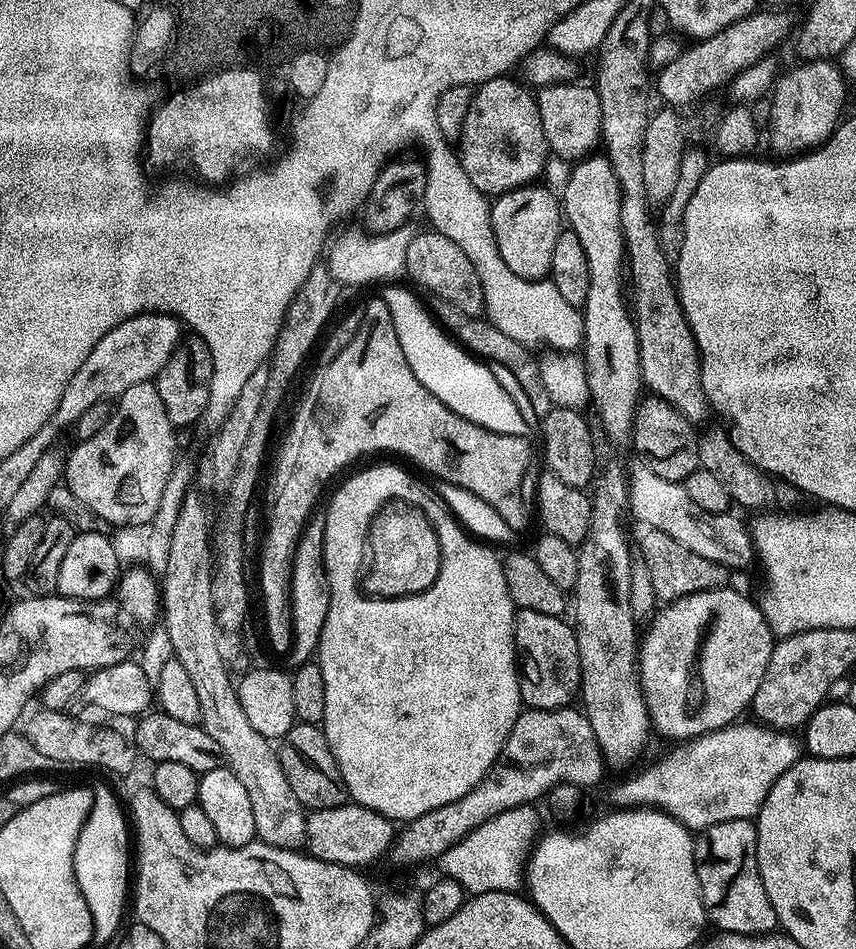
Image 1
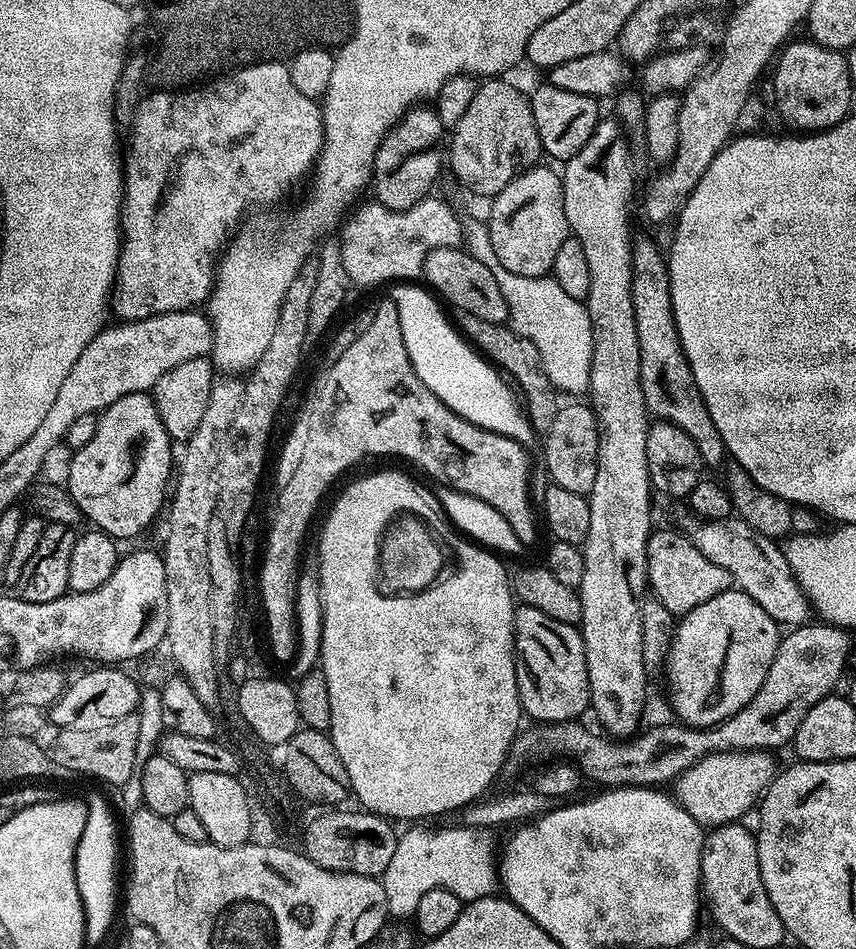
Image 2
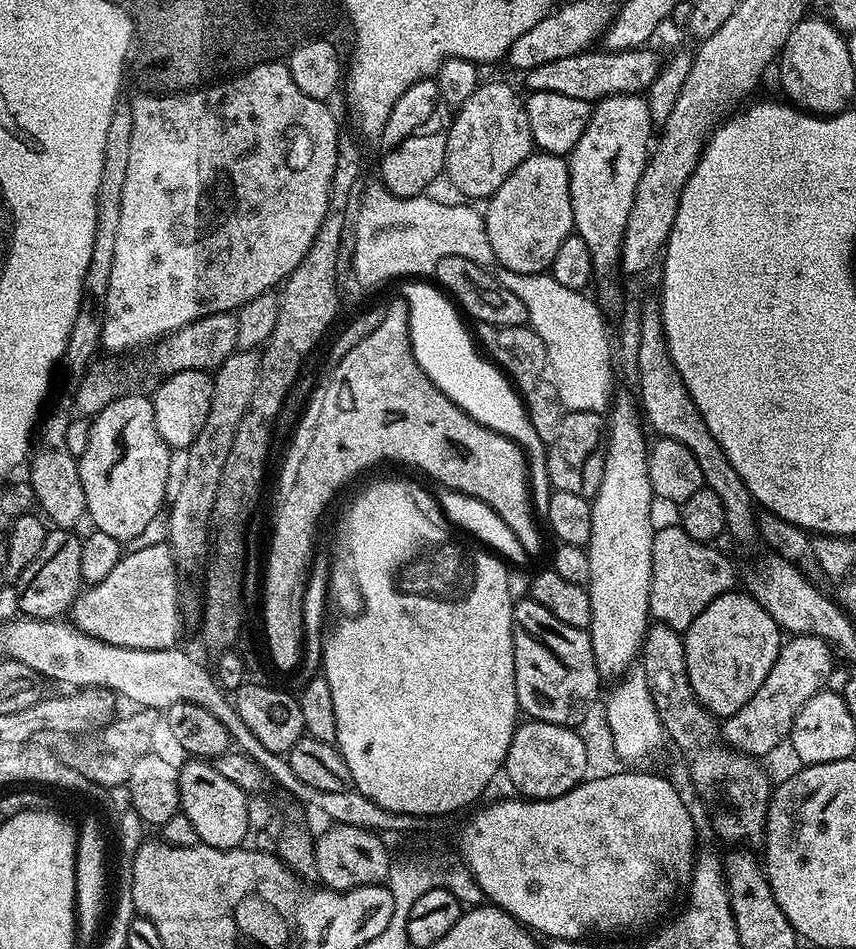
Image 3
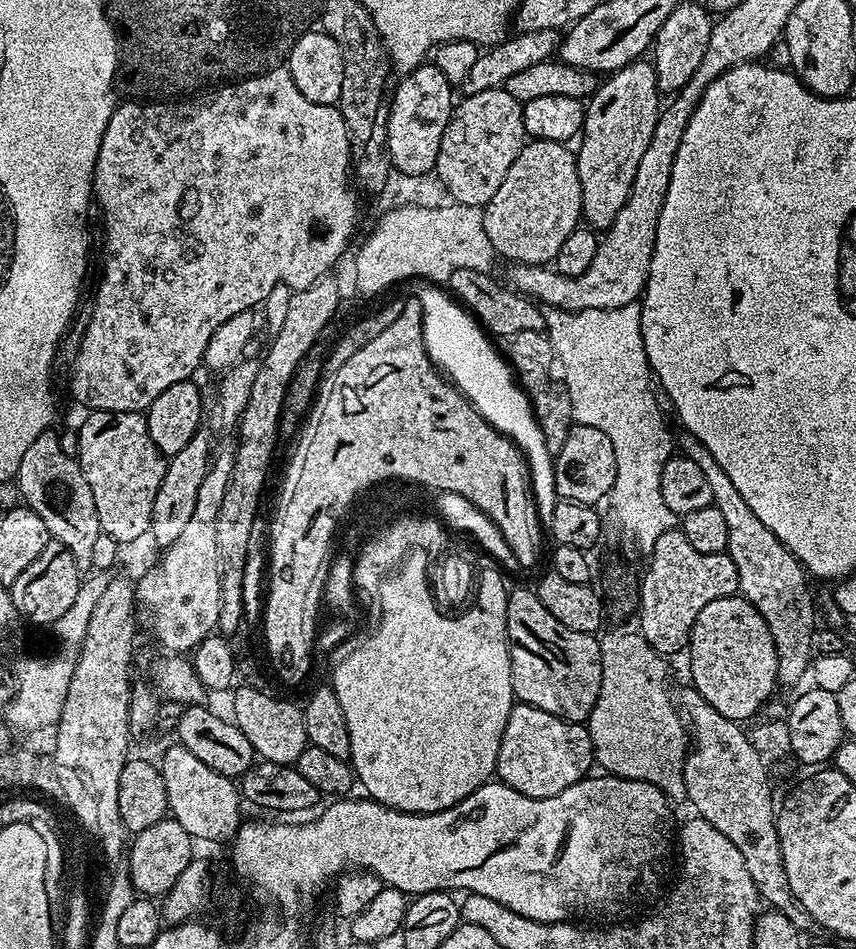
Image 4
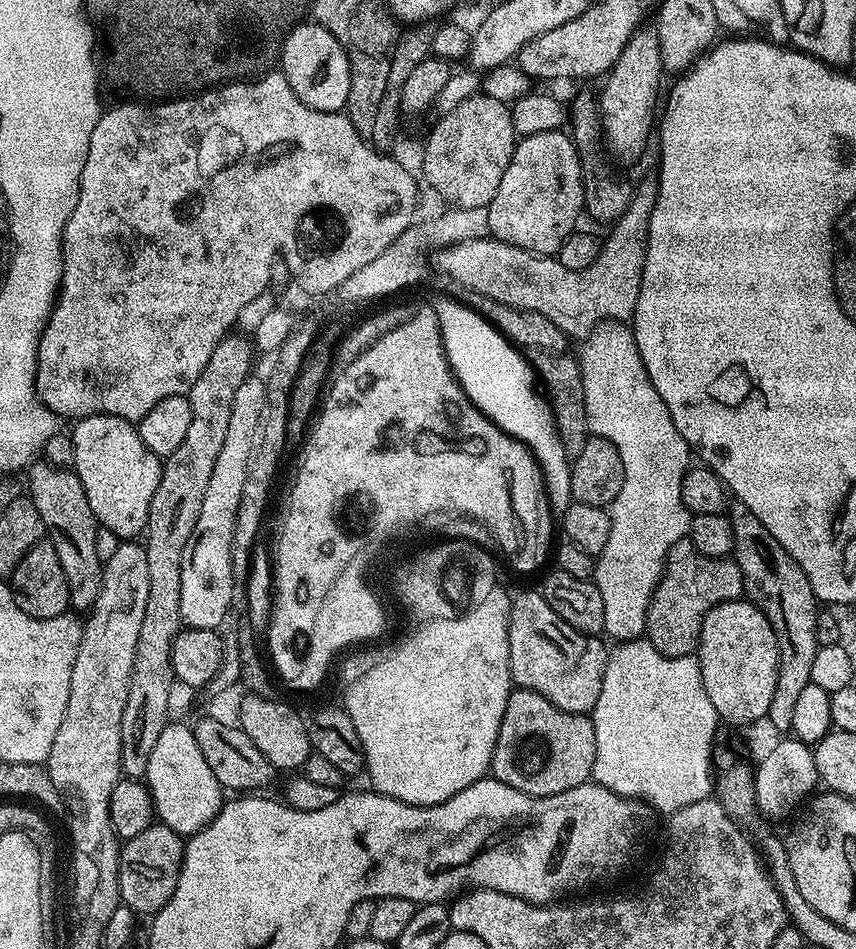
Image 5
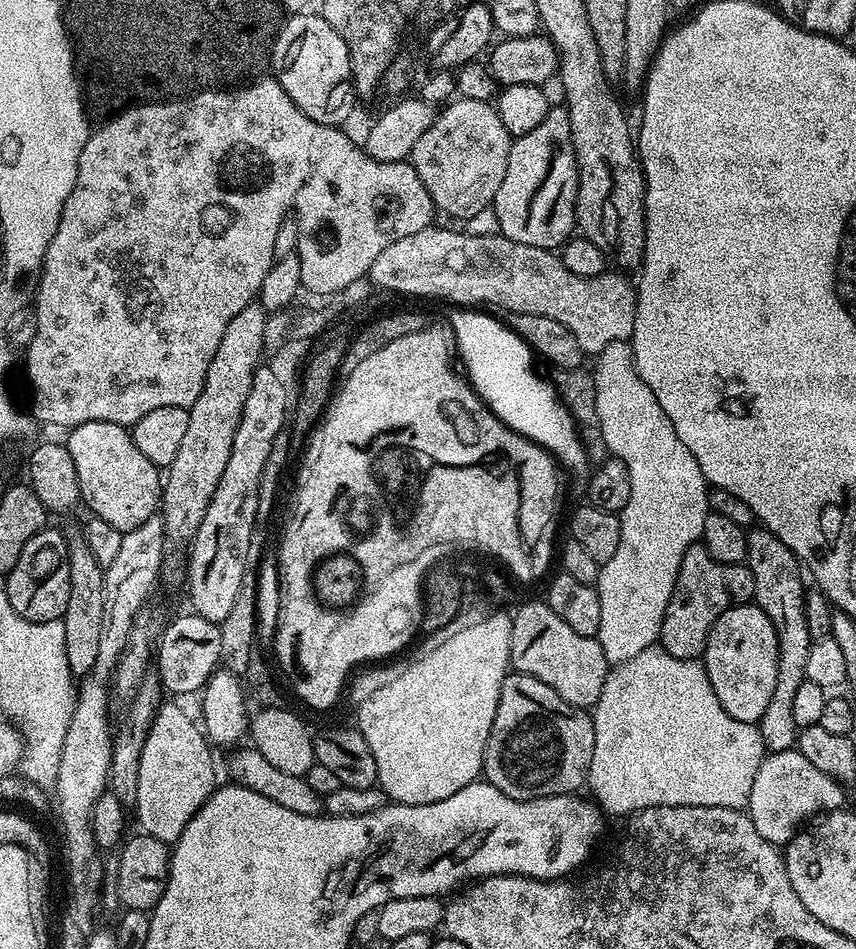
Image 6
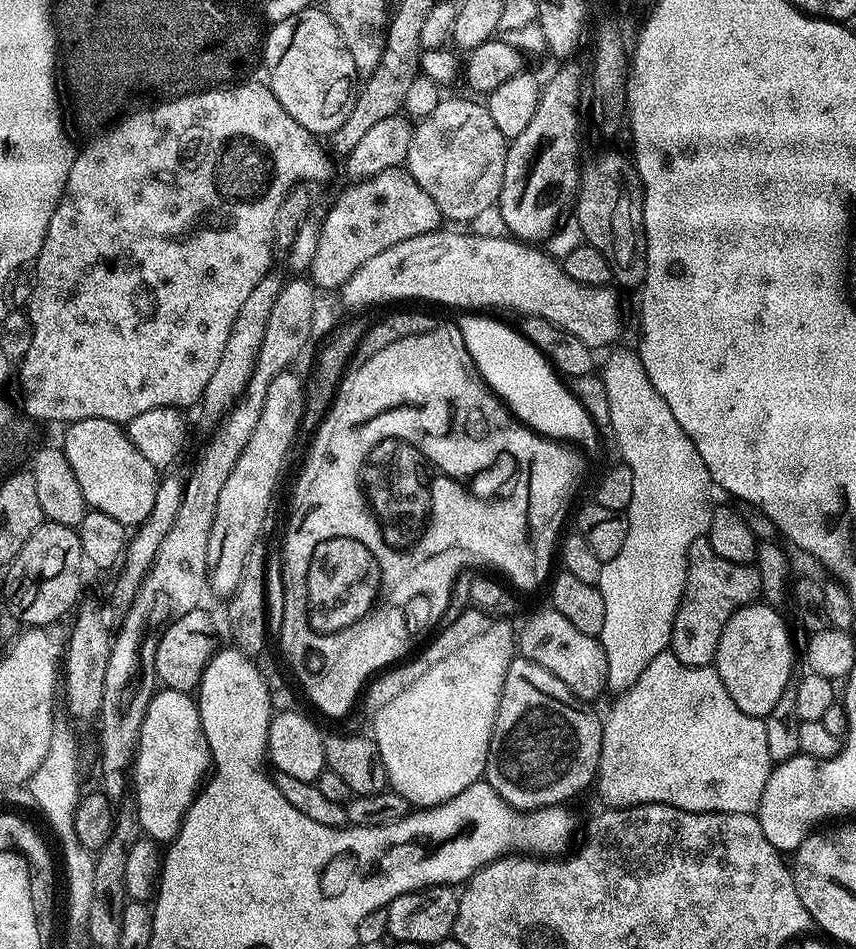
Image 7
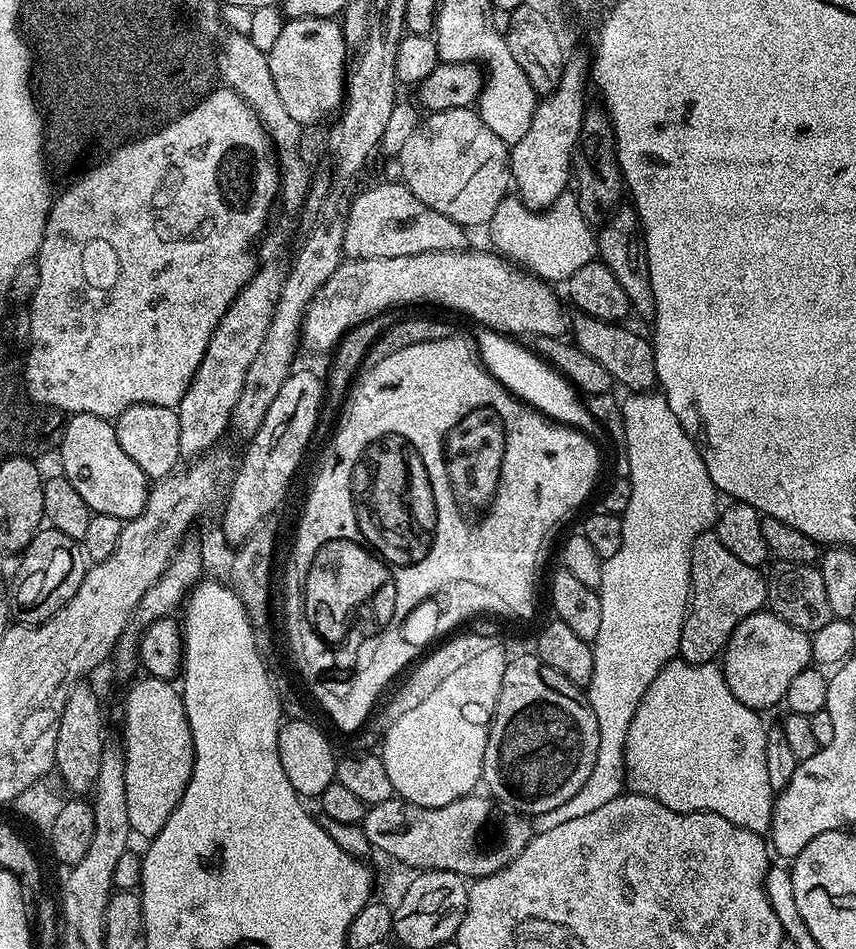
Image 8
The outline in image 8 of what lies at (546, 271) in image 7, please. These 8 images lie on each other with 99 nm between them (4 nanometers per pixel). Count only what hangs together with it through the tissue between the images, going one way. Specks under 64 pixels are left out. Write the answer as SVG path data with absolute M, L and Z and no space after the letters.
M495 251L488 252L423 252L413 256L399 256L398 258L374 258L373 260L348 260L341 263L339 270L328 279L314 294L308 312L304 316L302 340L316 352L331 353L336 343L343 338L358 322L366 322L379 312L395 309L395 304L416 304L419 300L429 300L430 303L445 304L456 312L465 312L473 316L478 323L484 324L485 329L493 332L511 334L516 338L538 336L563 337L570 328L570 316L564 313L560 300L551 283L532 275L520 264L505 258Z

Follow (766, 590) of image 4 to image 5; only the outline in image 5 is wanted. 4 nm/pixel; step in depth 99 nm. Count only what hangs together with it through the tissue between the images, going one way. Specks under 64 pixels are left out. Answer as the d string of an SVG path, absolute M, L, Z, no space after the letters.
M739 502L728 505L726 513L734 526L734 550L732 556L736 565L742 570L744 579L744 596L770 622L774 630L774 638L778 646L778 674L774 686L774 698L770 698L768 718L780 734L787 733L794 722L794 705L802 695L802 690L811 684L810 670L813 669L814 656L818 645L814 638L814 626L818 615L818 601L810 590L810 582L806 574L802 574L802 566L782 550L778 538L746 510Z

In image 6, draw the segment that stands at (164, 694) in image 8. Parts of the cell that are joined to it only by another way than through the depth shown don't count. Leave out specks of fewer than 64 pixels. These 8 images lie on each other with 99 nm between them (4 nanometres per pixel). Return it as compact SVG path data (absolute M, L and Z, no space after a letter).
M161 703L153 718L146 742L142 747L142 756L138 769L138 796L134 814L140 819L143 835L158 838L163 844L172 846L180 839L182 830L194 818L194 814L208 801L217 787L216 772L212 769L210 741L196 724L176 704Z

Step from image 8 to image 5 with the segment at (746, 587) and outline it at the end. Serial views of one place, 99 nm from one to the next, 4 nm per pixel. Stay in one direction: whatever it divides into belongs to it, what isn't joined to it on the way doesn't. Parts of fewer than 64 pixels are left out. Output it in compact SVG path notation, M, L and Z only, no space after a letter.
M685 538L670 546L658 586L648 606L646 639L667 656L690 656L700 647L700 624L714 606L744 596L742 570L735 559L710 558Z

